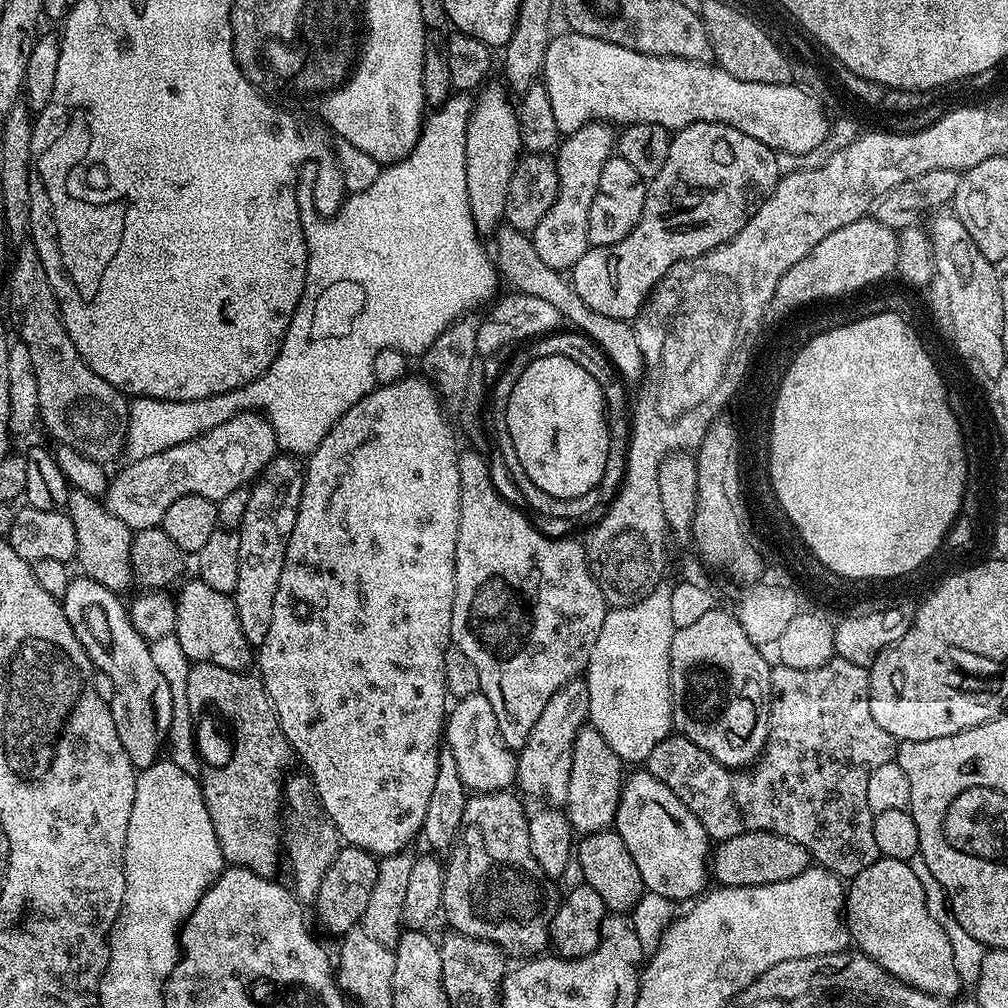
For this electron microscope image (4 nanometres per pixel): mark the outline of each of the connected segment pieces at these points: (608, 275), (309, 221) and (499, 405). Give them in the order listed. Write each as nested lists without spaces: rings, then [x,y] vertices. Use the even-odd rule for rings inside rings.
[[[698,122],[679,129],[672,136],[666,166],[658,170],[653,180],[647,181],[642,218],[638,218],[634,230],[630,230],[622,242],[589,247],[588,252],[582,254],[582,258],[578,258],[571,268],[570,279],[578,298],[582,298],[590,310],[606,314],[606,318],[635,321],[652,287],[663,276],[667,277],[679,260],[693,260],[711,248],[726,244],[730,238],[734,238],[734,234],[738,234],[738,230],[742,230],[750,215],[748,203],[759,206],[771,194],[781,177],[775,158],[776,153],[758,142],[758,138],[750,138],[750,134],[734,130],[734,126]]]
[[[453,94],[449,96],[445,104],[429,111],[412,153],[406,159],[399,160],[397,164],[387,165],[381,170],[378,178],[375,178],[369,189],[349,195],[334,216],[313,214],[310,211],[310,202],[308,200],[302,202],[306,213],[303,223],[306,229],[306,246],[308,247],[306,282],[302,290],[302,298],[294,310],[294,318],[286,330],[284,341],[274,358],[274,362],[257,380],[251,380],[250,383],[245,384],[242,388],[234,389],[233,392],[223,392],[210,398],[159,400],[149,396],[135,397],[128,406],[126,456],[128,456],[129,461],[150,458],[150,454],[163,454],[174,446],[182,446],[182,442],[196,440],[200,436],[205,436],[210,430],[214,430],[214,426],[226,422],[237,412],[245,410],[259,410],[268,417],[276,435],[276,443],[285,453],[295,454],[300,458],[307,457],[320,445],[322,438],[326,438],[326,434],[336,425],[338,418],[342,418],[342,414],[346,414],[346,410],[350,410],[350,406],[354,406],[354,402],[358,402],[366,393],[372,391],[376,384],[374,358],[383,348],[396,348],[405,354],[413,354],[412,352],[422,354],[434,342],[434,338],[438,338],[438,334],[442,334],[442,330],[446,330],[446,326],[450,326],[461,316],[469,315],[475,304],[480,304],[483,300],[488,299],[491,301],[497,295],[498,272],[489,253],[488,256],[484,253],[485,241],[478,235],[474,226],[474,218],[470,216],[470,202],[466,194],[466,132],[468,130],[468,119],[472,113],[472,105],[473,101],[467,95]]]
[[[557,330],[551,333],[550,338],[537,338],[527,346],[521,347],[521,352],[513,351],[507,364],[504,365],[504,373],[491,385],[490,392],[490,420],[492,422],[492,430],[494,432],[494,440],[498,448],[498,452],[504,459],[504,466],[510,474],[510,478],[515,488],[528,500],[529,504],[536,510],[540,510],[541,514],[550,518],[558,518],[560,520],[578,520],[590,515],[594,510],[603,509],[612,503],[613,497],[618,491],[618,487],[623,483],[625,470],[628,464],[628,442],[630,439],[630,396],[628,400],[628,392],[625,381],[622,379],[616,367],[609,362],[607,354],[602,351],[598,344],[595,344],[589,336],[585,336],[579,330]],[[559,353],[561,356],[576,360],[578,366],[582,366],[582,370],[586,370],[586,374],[590,374],[590,378],[594,378],[594,382],[598,382],[598,386],[604,395],[604,407],[608,418],[608,450],[606,458],[606,468],[600,479],[600,484],[590,491],[589,494],[582,495],[576,499],[554,499],[545,492],[538,490],[530,478],[526,475],[526,470],[522,467],[522,462],[518,461],[517,455],[514,454],[514,442],[510,440],[508,427],[506,426],[506,406],[510,394],[514,390],[514,382],[518,382],[518,378],[522,378],[522,370],[526,370],[526,366],[530,366],[532,360],[537,360],[543,356],[555,356]]]

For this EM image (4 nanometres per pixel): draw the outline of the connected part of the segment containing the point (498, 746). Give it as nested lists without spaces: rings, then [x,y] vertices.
[[[480,691],[451,705],[446,716],[446,746],[450,754],[454,754],[458,778],[469,793],[503,792],[513,787],[517,753],[508,748],[506,742],[502,742],[498,718],[494,718],[490,702],[486,702]]]

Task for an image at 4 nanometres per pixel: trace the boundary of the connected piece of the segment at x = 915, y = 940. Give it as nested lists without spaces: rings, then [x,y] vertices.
[[[881,856],[862,874],[851,877],[842,901],[842,915],[848,926],[851,943],[865,952],[882,970],[890,970],[926,994],[956,998],[962,983],[954,966],[954,950],[946,930],[927,909],[926,894],[907,860]]]

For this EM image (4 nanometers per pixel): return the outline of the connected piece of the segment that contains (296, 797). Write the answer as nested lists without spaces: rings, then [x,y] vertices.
[[[307,774],[287,777],[282,789],[282,800],[286,805],[286,843],[282,852],[286,857],[286,868],[292,871],[290,887],[301,905],[308,906],[313,903],[318,894],[318,886],[322,886],[322,878],[326,878],[326,870],[340,853],[342,841],[336,832],[336,827],[328,819],[324,809],[316,798],[316,790],[312,787],[312,777]]]

